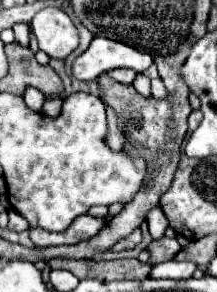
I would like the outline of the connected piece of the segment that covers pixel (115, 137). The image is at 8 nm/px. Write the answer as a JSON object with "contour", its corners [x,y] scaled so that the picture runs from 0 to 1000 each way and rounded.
{"contour":[[[488,363],[488,390],[498,390],[498,500],[516,514],[562,514],[581,493],[581,459],[544,438],[544,390],[516,384],[507,363]]]}

